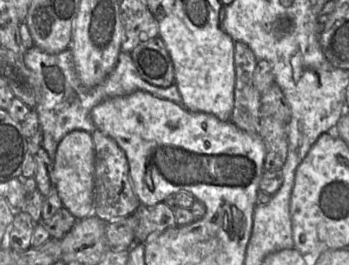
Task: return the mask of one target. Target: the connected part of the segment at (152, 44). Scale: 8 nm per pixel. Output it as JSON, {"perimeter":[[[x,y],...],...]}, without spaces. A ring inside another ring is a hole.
{"perimeter":[[[159,36],[139,44],[130,52],[130,56],[139,75],[146,82],[162,88],[174,84],[173,63]]]}

